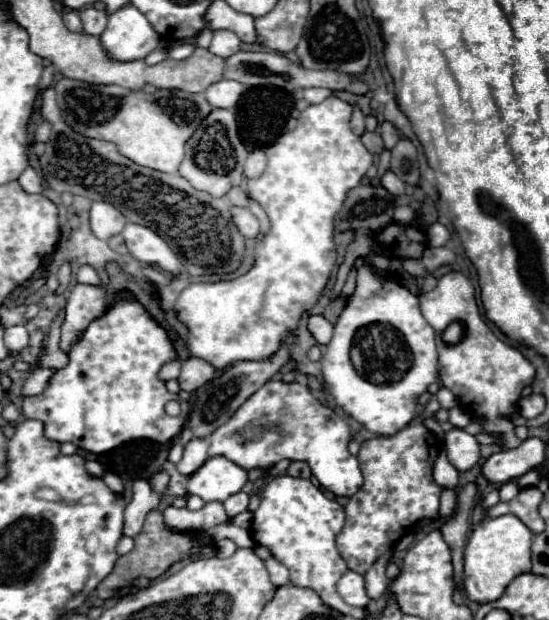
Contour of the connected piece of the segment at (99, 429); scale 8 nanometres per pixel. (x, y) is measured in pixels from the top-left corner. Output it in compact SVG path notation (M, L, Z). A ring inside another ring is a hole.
M119 292L115 296L113 306L99 318L89 322L89 326L81 332L79 340L67 352L67 358L69 364L65 368L55 370L55 374L49 378L47 388L39 396L23 400L23 416L41 420L45 424L45 434L51 440L73 442L75 446L81 446L93 454L103 454L121 446L123 442L141 438L169 442L181 432L191 412L191 406L189 402L183 402L177 394L171 394L165 388L165 382L157 378L159 368L167 364L171 358L179 356L173 348L167 330L135 300L131 292ZM169 400L179 400L181 404L181 414L175 418L165 414L165 404Z

